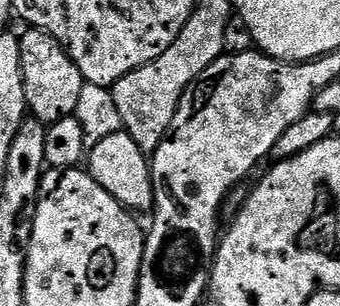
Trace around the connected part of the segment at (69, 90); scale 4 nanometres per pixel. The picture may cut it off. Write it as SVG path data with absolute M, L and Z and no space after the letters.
M26 30L21 40L21 72L23 73L23 93L28 114L46 125L73 117L79 103L79 93L86 85L75 61L46 31Z

